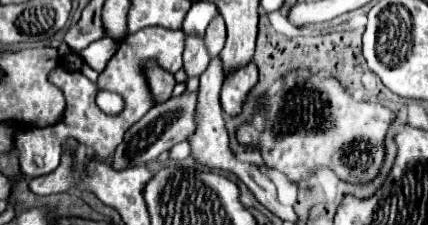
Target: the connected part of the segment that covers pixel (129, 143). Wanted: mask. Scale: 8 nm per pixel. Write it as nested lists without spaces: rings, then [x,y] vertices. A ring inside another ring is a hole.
[[[184,89],[182,95],[178,95],[178,97],[172,95],[164,103],[154,105],[136,125],[132,125],[126,131],[124,141],[116,147],[116,155],[112,159],[112,165],[116,169],[144,165],[152,159],[158,159],[164,151],[172,149],[176,143],[186,141],[188,135],[192,135],[192,131],[196,131],[196,103],[198,103],[198,91]]]

